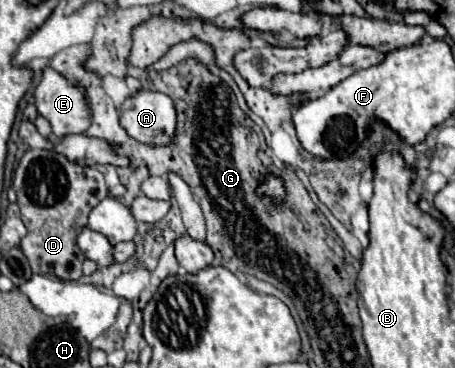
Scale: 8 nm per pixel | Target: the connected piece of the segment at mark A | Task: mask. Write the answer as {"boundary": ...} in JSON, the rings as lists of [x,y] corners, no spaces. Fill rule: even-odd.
{"boundary":[[[140,89],[130,95],[118,109],[120,125],[126,133],[150,145],[166,145],[176,129],[176,109],[168,95]]]}

